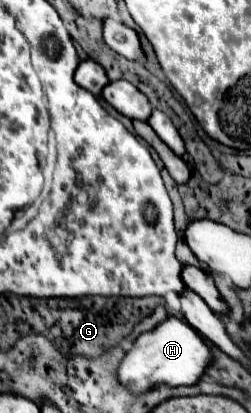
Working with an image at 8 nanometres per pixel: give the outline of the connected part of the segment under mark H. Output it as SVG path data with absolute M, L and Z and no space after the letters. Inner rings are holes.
M168 316L154 330L144 332L136 338L130 352L126 352L118 368L118 378L124 386L128 386L136 394L150 390L156 384L192 386L200 382L200 378L204 376L206 368L212 362L214 362L212 350L210 346L204 344L204 340L196 334L196 330L192 330L192 326L188 326L182 318Z

